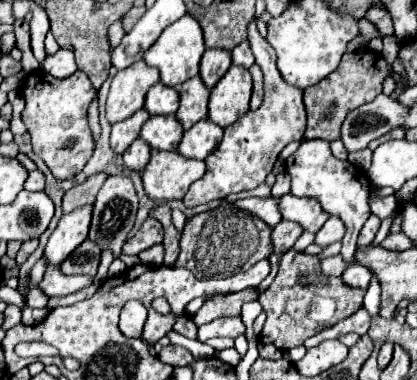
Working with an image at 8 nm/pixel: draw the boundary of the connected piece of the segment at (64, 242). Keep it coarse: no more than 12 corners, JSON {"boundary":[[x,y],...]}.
{"boundary":[[92,204],[62,214],[44,252],[50,266],[88,238]]}

